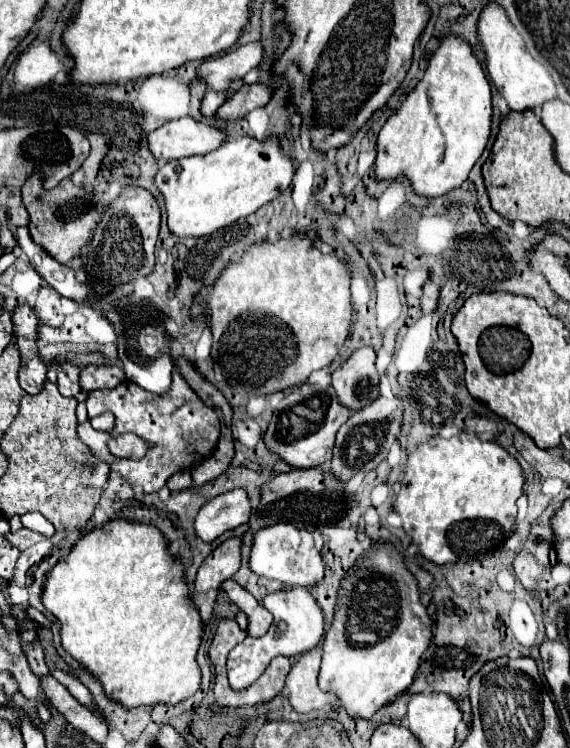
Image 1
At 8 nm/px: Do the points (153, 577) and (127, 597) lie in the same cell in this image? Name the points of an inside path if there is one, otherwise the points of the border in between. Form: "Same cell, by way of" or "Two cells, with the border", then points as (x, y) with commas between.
Same cell, by way of (147, 597)

